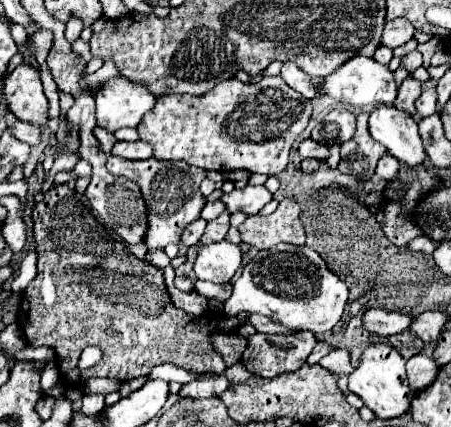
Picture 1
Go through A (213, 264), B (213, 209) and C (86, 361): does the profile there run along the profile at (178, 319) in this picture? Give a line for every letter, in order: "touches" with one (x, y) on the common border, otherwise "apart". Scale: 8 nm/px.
A: apart
B: apart
C: touches (95, 363)

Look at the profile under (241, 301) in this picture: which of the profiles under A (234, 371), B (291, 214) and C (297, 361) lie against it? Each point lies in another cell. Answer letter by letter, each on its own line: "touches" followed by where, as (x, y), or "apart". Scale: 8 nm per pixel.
A: apart
B: touches (282, 242)
C: touches (307, 329)

